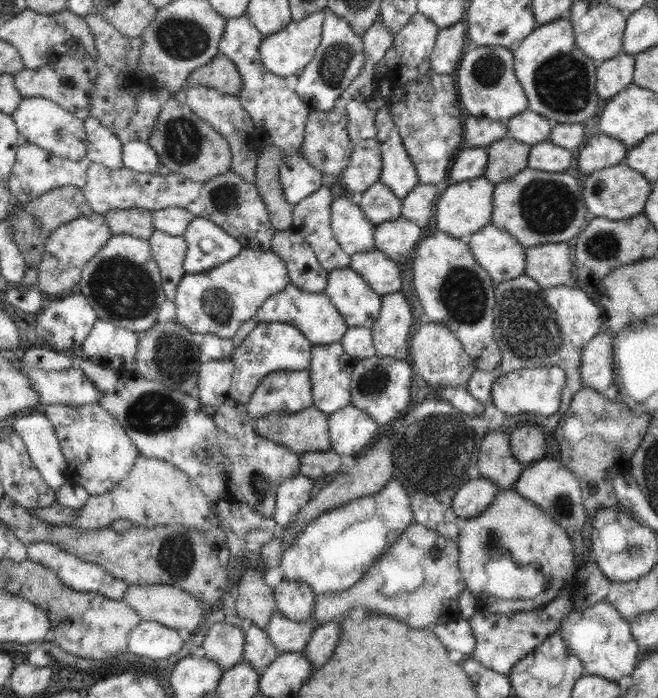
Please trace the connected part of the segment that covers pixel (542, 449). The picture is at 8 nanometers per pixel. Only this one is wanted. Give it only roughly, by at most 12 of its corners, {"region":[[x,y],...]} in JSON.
{"region":[[540,426],[516,428],[510,450],[525,466],[544,459],[546,439]]}

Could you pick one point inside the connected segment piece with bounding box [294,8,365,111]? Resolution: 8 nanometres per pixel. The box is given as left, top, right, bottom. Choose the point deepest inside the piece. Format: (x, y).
(339, 58)

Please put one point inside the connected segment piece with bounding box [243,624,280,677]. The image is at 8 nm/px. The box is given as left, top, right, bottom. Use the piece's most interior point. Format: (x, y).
(259, 652)

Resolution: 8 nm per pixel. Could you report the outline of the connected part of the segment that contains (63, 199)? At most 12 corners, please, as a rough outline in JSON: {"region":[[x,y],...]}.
{"region":[[68,185],[13,203],[11,240],[37,269],[52,230],[91,213]]}

